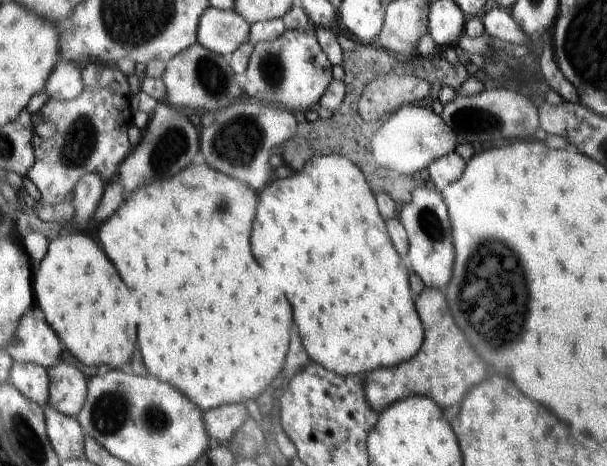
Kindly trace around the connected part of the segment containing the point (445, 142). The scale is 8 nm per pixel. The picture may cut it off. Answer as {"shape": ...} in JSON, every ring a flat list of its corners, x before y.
{"shape":[[408,104,399,107,376,132,371,132,368,149,386,170,408,175,418,174,435,159,451,154,459,142,459,137,444,123,441,115,424,105]]}

